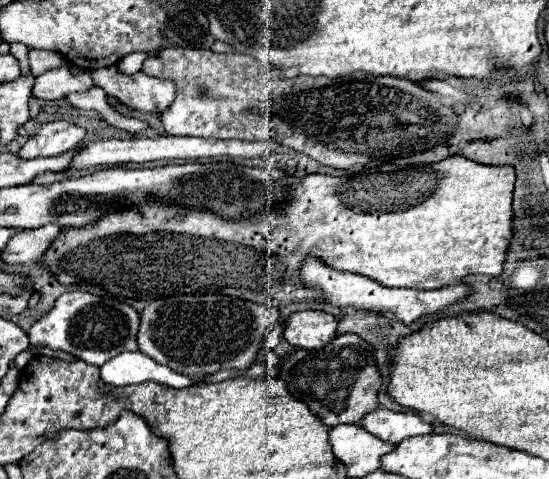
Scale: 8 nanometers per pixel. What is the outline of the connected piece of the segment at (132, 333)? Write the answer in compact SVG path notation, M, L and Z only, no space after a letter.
M73 288L57 298L53 310L35 322L29 328L27 336L31 344L41 344L51 350L63 350L79 356L89 364L103 366L107 360L121 352L137 350L139 320L139 312L129 304L111 298L99 298L95 294Z

